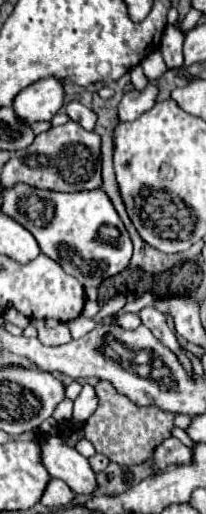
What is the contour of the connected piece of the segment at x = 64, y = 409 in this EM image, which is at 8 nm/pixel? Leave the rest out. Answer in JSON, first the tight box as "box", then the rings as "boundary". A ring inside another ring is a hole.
{"box":[52,398,72,424],"boundary":[[[64,398],[64,400],[56,406],[52,418],[56,418],[58,424],[62,424],[62,420],[70,420],[70,414],[72,414],[72,400]]]}

